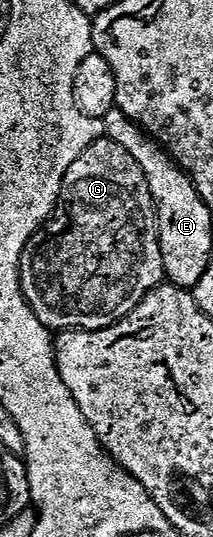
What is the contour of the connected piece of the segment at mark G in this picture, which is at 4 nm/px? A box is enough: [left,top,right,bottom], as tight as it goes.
[21,138,165,332]

